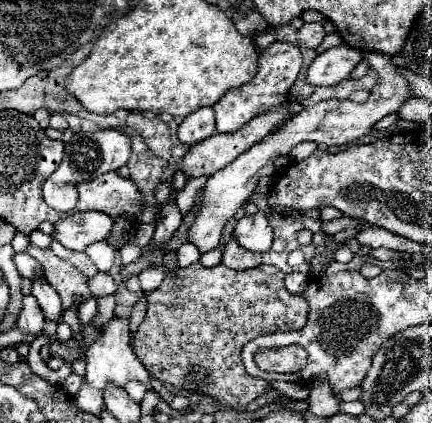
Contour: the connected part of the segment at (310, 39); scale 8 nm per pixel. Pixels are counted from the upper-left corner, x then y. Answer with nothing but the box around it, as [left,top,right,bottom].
[299,23,325,49]

